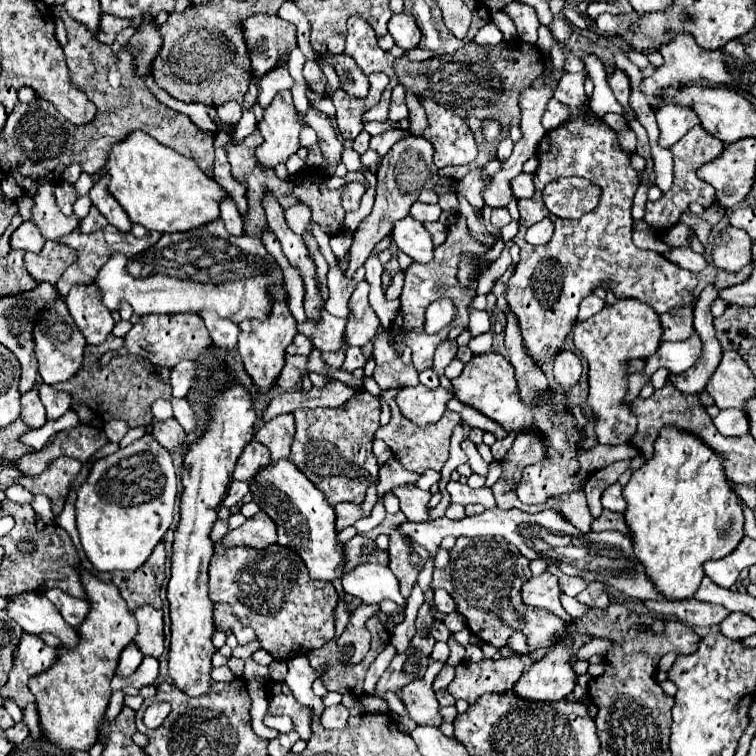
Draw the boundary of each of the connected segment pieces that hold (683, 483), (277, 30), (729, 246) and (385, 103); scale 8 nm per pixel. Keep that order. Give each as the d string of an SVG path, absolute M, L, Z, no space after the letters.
M664 427L656 445L654 457L646 461L640 469L632 473L630 483L624 487L622 497L626 501L624 519L630 527L630 537L634 543L634 555L644 565L646 577L654 583L654 589L672 601L690 599L700 587L700 579L704 577L702 563L710 559L722 559L730 555L740 539L744 537L744 515L740 507L740 499L726 483L726 473L722 467L722 457L712 453L698 437L692 433L684 433L678 429Z
M254 15L246 21L246 39L256 77L278 67L280 57L296 47L296 27L280 17Z
M726 227L714 239L710 261L718 271L736 273L750 263L750 247L752 239L748 233L736 227Z
M358 15L348 19L348 41L346 41L346 55L350 55L362 73L376 73L382 71L388 75L390 83L382 95L382 119L378 113L364 113L364 121L388 121L388 107L390 107L390 93L399 84L396 73L392 69L394 57L388 51L382 51L376 41L374 29Z

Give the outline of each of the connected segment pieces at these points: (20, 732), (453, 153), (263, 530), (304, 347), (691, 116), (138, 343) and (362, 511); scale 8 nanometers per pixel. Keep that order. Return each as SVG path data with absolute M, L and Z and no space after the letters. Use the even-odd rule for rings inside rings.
M16 723L6 731L6 737L10 743L22 743L28 737L28 727L24 723Z
M420 97L420 103L428 119L428 127L424 129L422 137L434 145L432 161L436 167L472 163L478 149L468 125L456 113L444 109L428 97Z
M258 513L250 519L246 519L244 525L238 529L228 531L228 535L222 539L224 547L252 547L252 549L266 549L268 545L276 543L276 525L266 513Z
M296 335L294 337L294 341L288 345L288 349L286 349L286 353L288 355L308 355L310 351L312 351L312 341L306 341L306 337L304 335Z
M664 105L656 111L658 119L658 145L664 149L670 149L676 141L680 141L694 125L698 125L698 117L692 109L678 107L678 105Z
M176 313L176 315L148 315L140 317L140 321L126 333L124 337L124 351L144 357L154 365L162 365L172 369L182 359L194 359L200 355L204 347L212 343L208 329L204 327L202 319L192 313Z
M372 485L368 489L368 493L366 493L366 501L364 503L360 503L360 505L354 505L354 503L340 503L340 505L336 505L334 507L334 511L336 511L336 529L342 531L342 529L354 525L358 519L368 517L372 507L376 505L376 501L378 501L376 485Z

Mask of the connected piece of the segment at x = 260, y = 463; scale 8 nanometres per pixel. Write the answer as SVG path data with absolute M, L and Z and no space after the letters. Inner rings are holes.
M250 441L242 455L238 457L236 469L234 469L234 479L238 481L250 481L262 467L266 467L270 463L270 453L264 445L260 445L260 441Z

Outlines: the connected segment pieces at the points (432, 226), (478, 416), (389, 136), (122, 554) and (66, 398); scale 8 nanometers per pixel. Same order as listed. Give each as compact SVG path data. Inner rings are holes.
M426 223L424 225L428 231L430 231L430 235L432 235L432 239L434 239L434 245L442 245L444 241L446 241L446 233L448 233L448 229L442 225L442 223Z
M452 397L452 399L450 399L448 409L450 409L450 411L460 413L462 421L466 421L470 427L478 427L478 429L482 429L482 431L492 433L498 441L500 441L500 439L504 439L504 437L508 435L508 433L504 431L504 427L502 427L502 425L498 425L498 423L496 423L496 421L492 421L492 419L488 419L486 415L482 415L482 413L480 413L480 411L476 411L474 407L470 407L470 405L466 405L466 403L458 401L456 397Z
M391 129L380 135L371 137L369 141L369 148L379 154L379 165L381 164L384 155L392 148L392 146L401 138L408 138L411 136L409 130Z
M146 433L132 445L98 459L78 491L80 545L96 571L134 571L162 541L174 517L176 471L168 451Z
M44 383L40 385L38 393L40 393L42 405L46 407L46 417L48 419L58 419L70 409L70 401L72 401L70 393L56 391L56 389L52 389L50 385L44 385Z

